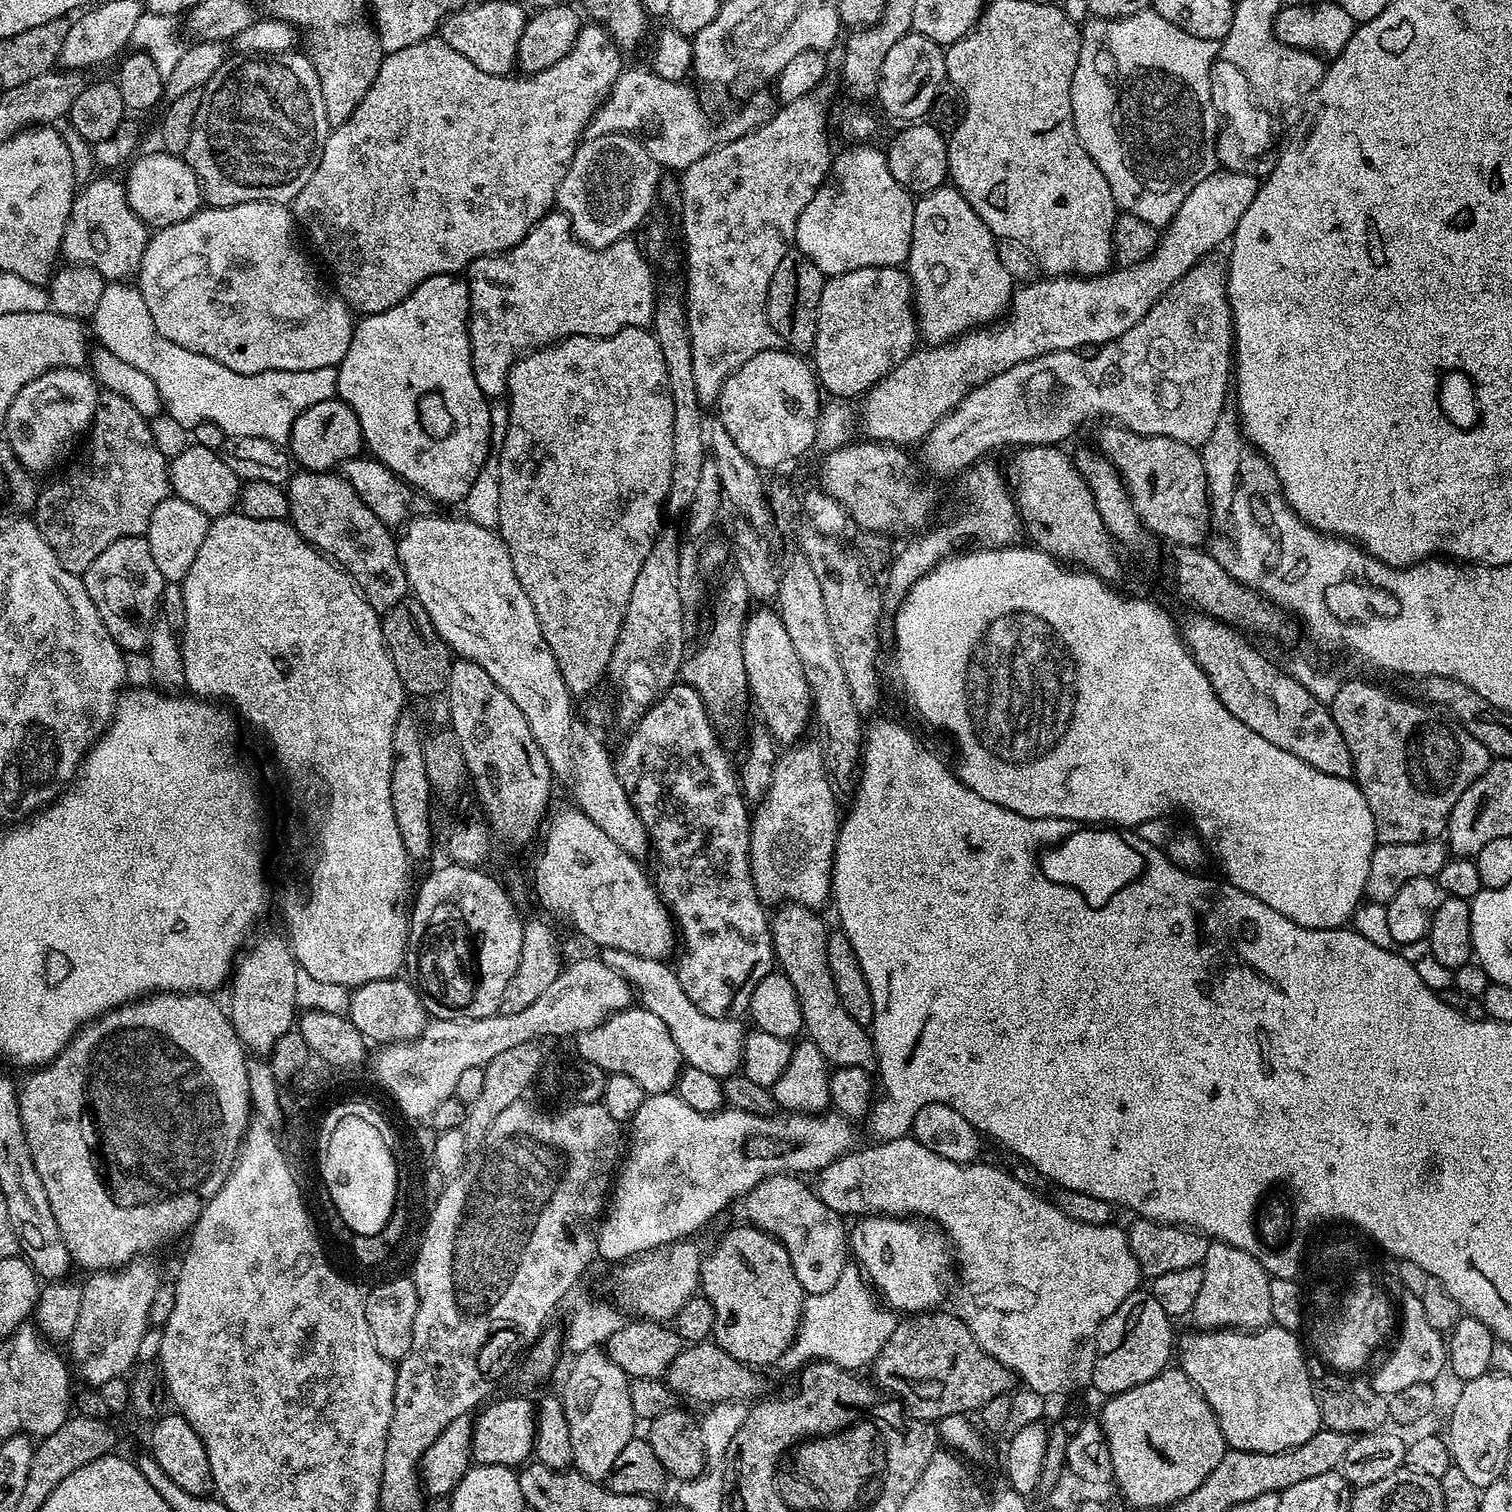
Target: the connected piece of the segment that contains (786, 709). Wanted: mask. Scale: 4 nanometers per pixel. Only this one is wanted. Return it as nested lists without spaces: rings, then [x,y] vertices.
[[[768,606],[756,609],[749,611],[742,634],[742,662],[746,662],[750,700],[753,705],[760,707],[760,716],[765,724],[763,727],[768,735],[781,745],[792,746],[805,735],[803,732],[808,724],[810,728],[814,716],[812,691],[779,611]]]

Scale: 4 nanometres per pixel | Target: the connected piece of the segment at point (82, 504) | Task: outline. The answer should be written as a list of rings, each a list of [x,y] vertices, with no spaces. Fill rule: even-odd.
[[[104,392],[96,404],[96,413],[92,426],[83,441],[84,449],[80,452],[76,464],[68,468],[68,473],[61,480],[56,480],[48,489],[41,491],[36,498],[34,519],[36,528],[50,542],[50,550],[58,554],[58,562],[66,566],[66,570],[82,574],[114,542],[123,536],[144,536],[154,508],[170,495],[168,483],[169,461],[164,460],[164,452],[152,433],[149,421],[126,398],[118,398],[118,394]]]

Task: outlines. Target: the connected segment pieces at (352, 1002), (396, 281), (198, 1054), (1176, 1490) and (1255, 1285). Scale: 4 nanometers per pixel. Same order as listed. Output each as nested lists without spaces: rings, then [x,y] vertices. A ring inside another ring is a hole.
[[[404,978],[390,980],[375,980],[359,984],[351,989],[346,1015],[354,1026],[364,1036],[365,1041],[376,1043],[376,1046],[385,1044],[404,1044],[408,1040],[418,1038],[422,1030],[430,1023],[428,1011],[424,1009],[424,1003],[416,987]]]
[[[588,22],[583,25],[576,39],[576,44],[554,66],[541,72],[531,74],[509,74],[495,76],[486,74],[486,70],[478,70],[470,58],[458,54],[458,50],[450,50],[439,35],[433,34],[427,40],[418,41],[416,45],[387,53],[378,70],[378,78],[366,90],[366,98],[358,102],[358,110],[346,118],[346,122],[335,125],[329,131],[326,142],[320,149],[320,161],[306,186],[290,202],[290,211],[302,227],[308,231],[314,247],[320,251],[320,256],[332,267],[332,276],[336,279],[335,291],[348,307],[356,314],[371,314],[385,312],[398,302],[407,298],[417,286],[426,282],[426,278],[434,278],[438,274],[460,274],[483,256],[494,256],[510,250],[526,238],[526,234],[535,224],[553,211],[556,204],[556,190],[560,187],[562,178],[566,178],[570,162],[576,153],[577,144],[585,135],[588,121],[599,106],[610,94],[611,87],[620,76],[622,52],[617,48],[610,33],[603,24]]]
[[[158,992],[134,1000],[130,1004],[124,1004],[121,1008],[112,1008],[110,1011],[105,1012],[104,1015],[98,1016],[94,1020],[89,1020],[51,1062],[35,1069],[29,1075],[32,1077],[25,1084],[22,1084],[22,1087],[19,1089],[22,1130],[26,1134],[26,1142],[30,1146],[30,1158],[34,1158],[34,1167],[38,1169],[38,1178],[42,1178],[42,1186],[46,1186],[46,1198],[50,1198],[50,1210],[54,1210],[54,1222],[58,1222],[58,1230],[62,1230],[62,1242],[66,1242],[66,1250],[70,1250],[73,1261],[79,1267],[81,1264],[82,1267],[88,1268],[87,1270],[115,1270],[122,1268],[124,1265],[133,1263],[137,1258],[148,1254],[144,1252],[150,1251],[151,1248],[156,1248],[159,1244],[164,1244],[167,1240],[174,1239],[175,1236],[182,1235],[181,1237],[183,1237],[191,1229],[192,1225],[196,1223],[196,1220],[200,1217],[200,1211],[206,1207],[208,1200],[214,1198],[214,1194],[218,1194],[218,1190],[222,1190],[226,1178],[232,1173],[232,1168],[236,1164],[236,1155],[240,1152],[240,1145],[244,1142],[244,1131],[248,1129],[250,1117],[254,1112],[252,1099],[250,1098],[250,1086],[252,1083],[248,1080],[249,1057],[246,1055],[244,1043],[238,1038],[229,1013],[225,1009],[223,1012],[212,999],[211,995],[202,992]]]
[[[1169,1366],[1150,1378],[1150,1382],[1142,1382],[1142,1386],[1134,1386],[1116,1396],[1107,1397],[1103,1402],[1105,1404],[1100,1408],[1098,1419],[1110,1450],[1112,1480],[1134,1507],[1164,1508],[1167,1504],[1179,1505],[1186,1494],[1192,1494],[1198,1486],[1202,1486],[1210,1470],[1222,1462],[1226,1445],[1218,1418],[1206,1398],[1180,1367]]]
[[[1212,1242],[1208,1245],[1202,1267],[1202,1291],[1194,1301],[1190,1313],[1190,1320],[1196,1323],[1193,1325],[1197,1329],[1259,1330],[1273,1323],[1270,1277],[1258,1258],[1254,1258],[1246,1250],[1238,1250],[1238,1246]]]

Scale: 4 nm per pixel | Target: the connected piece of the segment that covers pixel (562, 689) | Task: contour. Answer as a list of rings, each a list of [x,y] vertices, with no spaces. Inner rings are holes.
[[[417,515],[415,518],[409,520],[407,524],[403,525],[402,531],[398,536],[396,549],[400,555],[400,561],[408,579],[408,588],[411,590],[413,597],[425,608],[434,626],[434,630],[448,643],[449,649],[461,660],[478,662],[478,666],[482,666],[482,670],[486,670],[486,674],[490,674],[490,678],[494,678],[494,682],[498,682],[498,686],[502,686],[502,690],[506,690],[506,694],[510,694],[511,700],[514,701],[514,706],[518,706],[518,710],[522,710],[522,714],[526,714],[526,722],[530,726],[530,734],[534,734],[538,746],[542,746],[542,754],[546,754],[546,762],[550,762],[550,770],[553,777],[557,781],[564,780],[568,786],[568,792],[572,795],[571,803],[584,812],[586,818],[590,818],[590,822],[594,822],[594,826],[600,827],[612,841],[618,842],[618,846],[622,846],[622,850],[626,850],[626,854],[630,854],[632,859],[643,861],[645,859],[644,855],[647,852],[649,855],[650,852],[650,841],[646,826],[642,822],[642,818],[634,810],[632,803],[628,800],[626,790],[618,778],[613,753],[611,751],[608,753],[604,749],[599,738],[591,732],[593,729],[583,719],[581,719],[582,721],[576,720],[576,714],[572,710],[574,697],[568,692],[566,682],[563,681],[562,673],[558,668],[558,662],[555,661],[550,646],[546,644],[546,640],[543,638],[538,618],[535,617],[534,607],[531,605],[530,599],[527,598],[526,591],[522,590],[522,582],[518,581],[518,576],[514,573],[513,562],[510,561],[509,550],[504,540],[501,539],[497,531],[478,526],[477,523],[472,523],[467,518],[459,518],[460,520],[458,520],[456,518],[444,518],[432,515]]]

